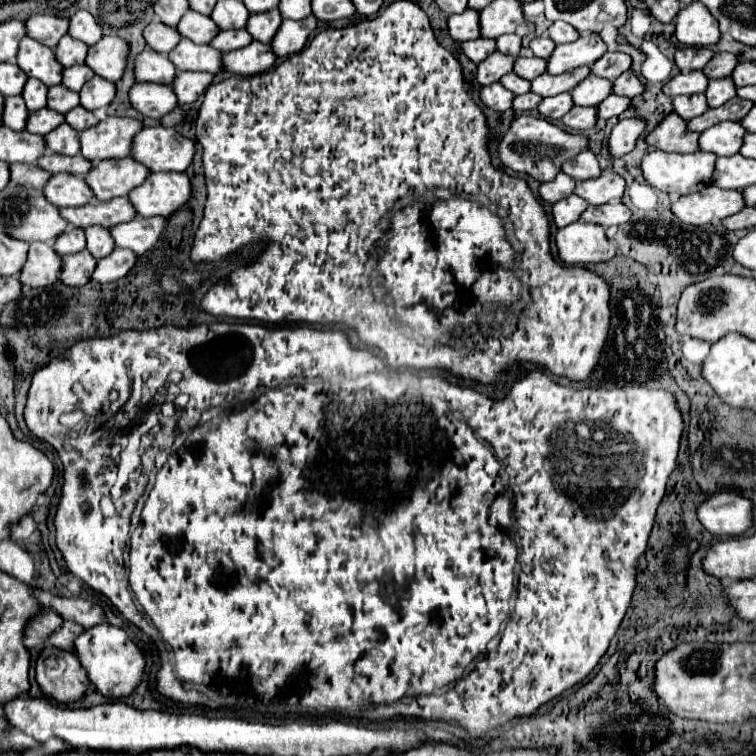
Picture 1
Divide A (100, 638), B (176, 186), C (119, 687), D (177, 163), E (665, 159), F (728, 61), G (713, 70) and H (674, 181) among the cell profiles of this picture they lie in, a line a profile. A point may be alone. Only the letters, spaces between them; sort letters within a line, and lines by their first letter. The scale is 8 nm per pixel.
A C
B
D
E H
F G

